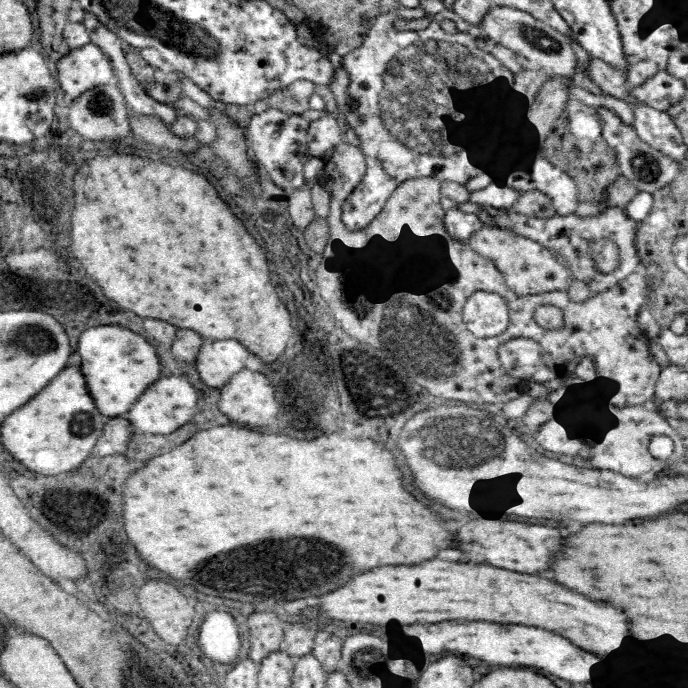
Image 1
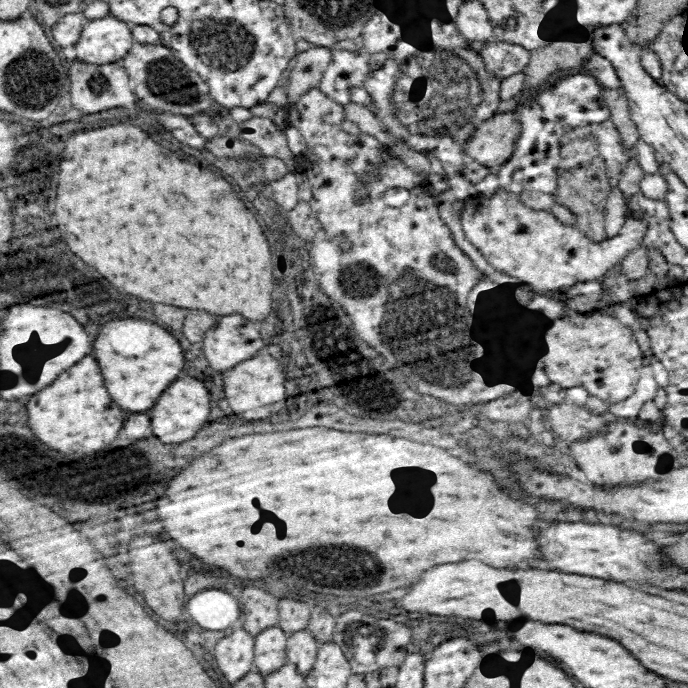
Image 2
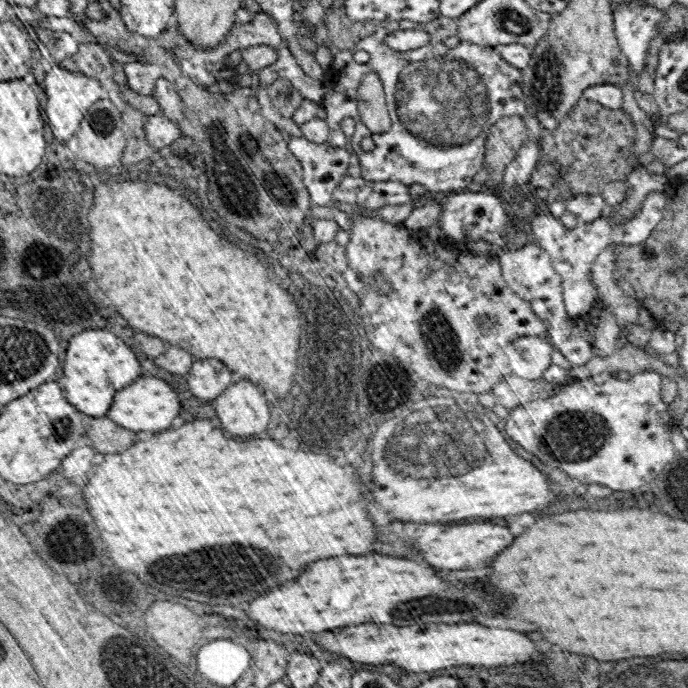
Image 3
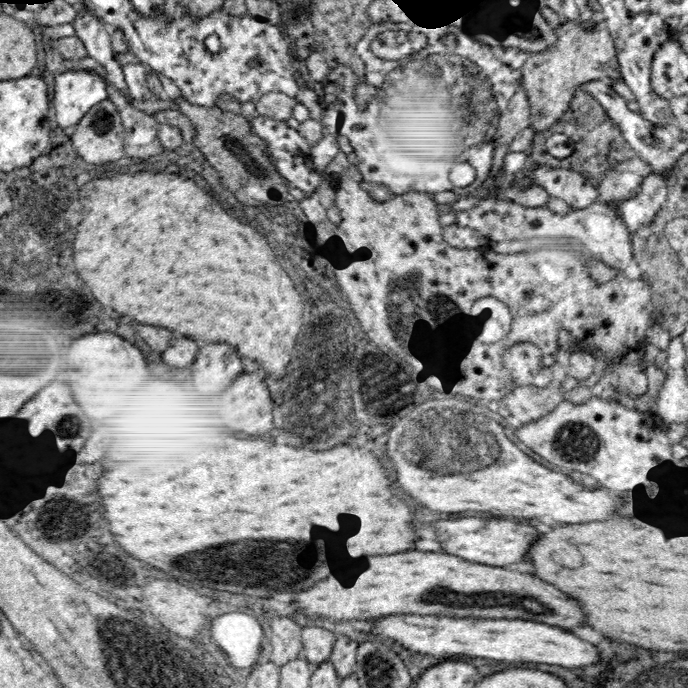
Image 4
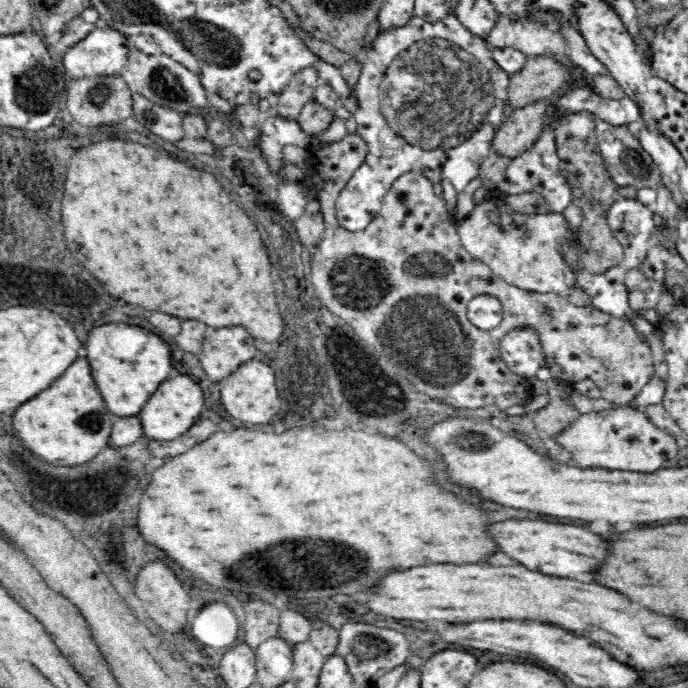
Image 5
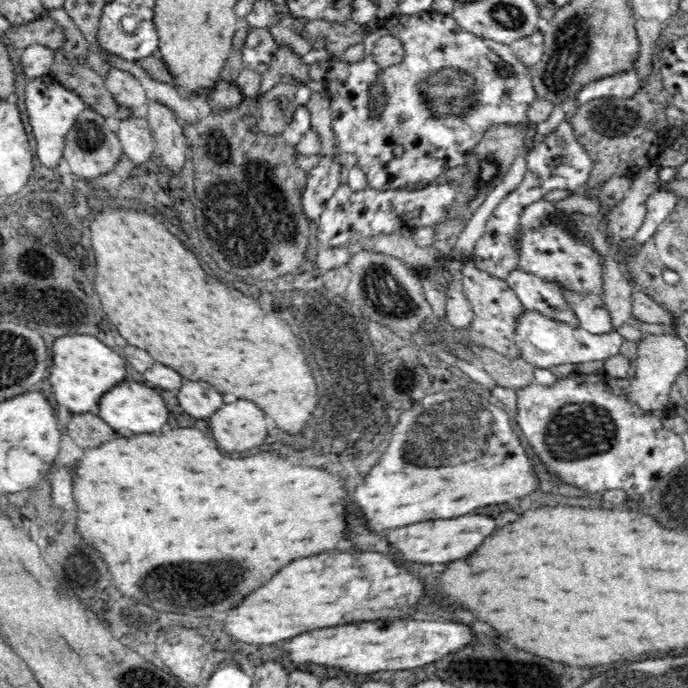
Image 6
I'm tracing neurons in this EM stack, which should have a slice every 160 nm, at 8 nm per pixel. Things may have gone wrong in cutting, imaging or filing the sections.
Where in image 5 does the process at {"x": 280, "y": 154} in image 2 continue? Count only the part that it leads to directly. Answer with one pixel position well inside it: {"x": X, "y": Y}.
{"x": 165, "y": 82}

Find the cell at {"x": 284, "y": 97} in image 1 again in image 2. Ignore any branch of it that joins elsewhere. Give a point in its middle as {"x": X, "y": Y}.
{"x": 308, "y": 70}

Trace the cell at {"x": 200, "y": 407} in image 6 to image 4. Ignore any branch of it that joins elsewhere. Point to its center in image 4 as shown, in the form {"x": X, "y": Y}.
{"x": 215, "y": 368}

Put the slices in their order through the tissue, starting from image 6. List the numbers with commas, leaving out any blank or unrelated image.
6, 3, 4, 1, 5, 2

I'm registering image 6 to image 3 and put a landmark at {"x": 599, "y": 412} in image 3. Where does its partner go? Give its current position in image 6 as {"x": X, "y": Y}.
{"x": 614, "y": 408}

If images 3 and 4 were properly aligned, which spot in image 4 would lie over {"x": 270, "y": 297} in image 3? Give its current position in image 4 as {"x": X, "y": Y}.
{"x": 277, "y": 278}

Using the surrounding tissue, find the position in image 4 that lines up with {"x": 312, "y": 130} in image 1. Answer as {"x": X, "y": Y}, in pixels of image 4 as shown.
{"x": 305, "y": 133}

